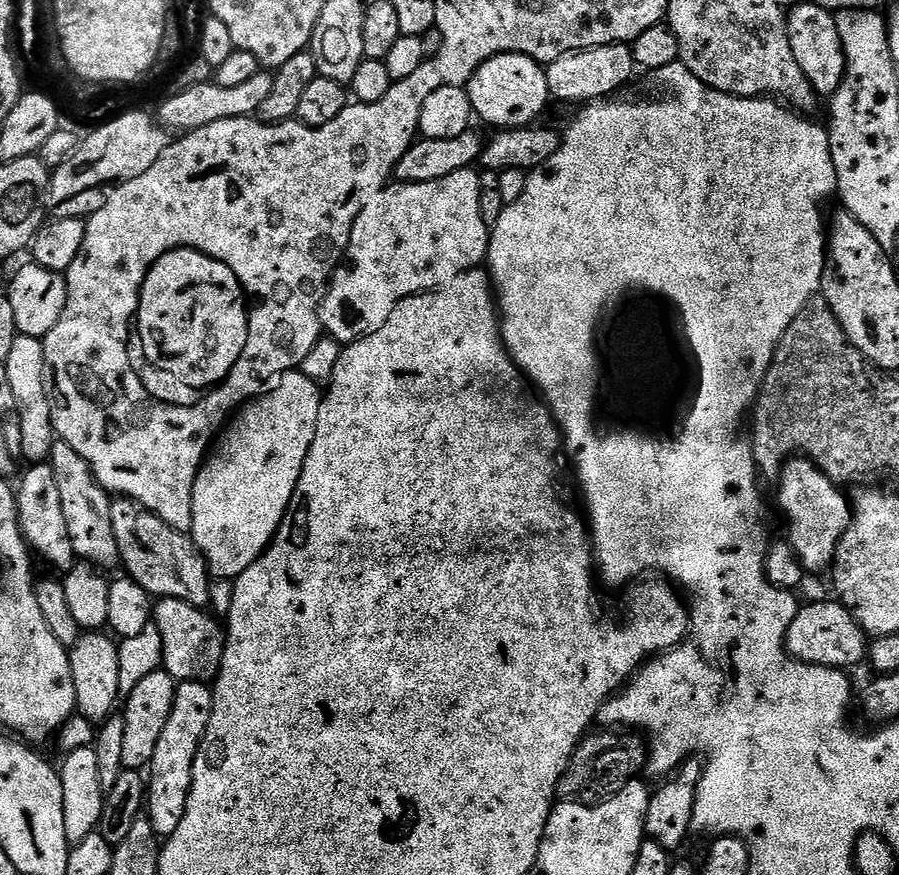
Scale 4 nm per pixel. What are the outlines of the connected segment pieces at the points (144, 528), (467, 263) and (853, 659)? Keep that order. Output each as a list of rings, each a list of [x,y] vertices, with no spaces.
[[[120,498],[115,501],[114,504],[115,511],[113,511],[112,517],[112,534],[116,539],[116,549],[119,552],[119,563],[122,565],[124,563],[124,568],[129,577],[132,578],[144,578],[140,576],[152,576],[152,584],[151,587],[154,589],[156,587],[157,597],[164,598],[164,597],[171,597],[174,600],[181,600],[182,602],[186,602],[187,604],[193,604],[196,608],[201,610],[207,609],[209,607],[208,602],[208,589],[210,587],[210,577],[208,575],[207,567],[204,563],[204,557],[200,555],[199,552],[196,551],[191,539],[185,533],[182,532],[175,532],[170,526],[166,526],[161,522],[161,520],[157,516],[153,516],[150,512],[145,512],[143,510],[133,510],[134,505],[131,500],[127,498]]]
[[[463,168],[446,178],[421,184],[385,187],[358,214],[352,227],[346,259],[336,269],[320,302],[320,327],[340,343],[353,344],[363,336],[374,334],[386,326],[386,318],[394,314],[398,302],[422,292],[431,292],[458,278],[463,272],[479,269],[488,254],[490,229],[482,222],[480,209],[480,172]]]
[[[820,600],[797,611],[794,622],[784,639],[784,647],[793,660],[801,664],[813,664],[823,668],[849,670],[866,656],[866,634],[843,604],[832,600]]]

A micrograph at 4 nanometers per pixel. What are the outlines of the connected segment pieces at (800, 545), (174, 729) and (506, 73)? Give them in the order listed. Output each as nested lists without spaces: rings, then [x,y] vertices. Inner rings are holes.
[[[793,458],[784,465],[779,477],[780,508],[788,519],[786,540],[791,545],[803,569],[809,573],[820,572],[829,567],[836,556],[836,547],[845,530],[852,527],[852,506],[849,497],[844,497],[841,489],[823,472],[817,464],[807,458]]]
[[[177,683],[174,706],[170,710],[166,730],[162,730],[162,738],[158,738],[158,747],[154,750],[150,765],[152,777],[149,775],[146,780],[146,819],[151,822],[157,837],[168,837],[178,826],[178,822],[182,822],[182,814],[186,814],[194,758],[206,734],[211,713],[212,688],[207,683]]]
[[[498,54],[490,58],[467,82],[468,97],[472,111],[492,127],[492,130],[527,128],[535,125],[536,120],[550,104],[548,94],[548,74],[535,60],[518,54]]]

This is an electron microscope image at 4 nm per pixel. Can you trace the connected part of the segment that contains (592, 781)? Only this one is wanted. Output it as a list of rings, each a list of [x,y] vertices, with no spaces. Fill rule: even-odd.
[[[599,730],[585,735],[574,750],[556,788],[556,799],[562,804],[604,804],[645,771],[648,749],[643,735],[632,730]]]

